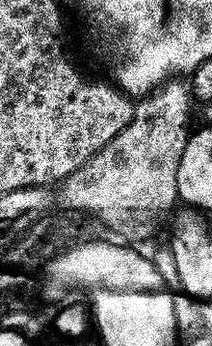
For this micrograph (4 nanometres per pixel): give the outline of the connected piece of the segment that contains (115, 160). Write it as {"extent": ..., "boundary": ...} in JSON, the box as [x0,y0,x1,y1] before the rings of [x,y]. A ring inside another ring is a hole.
{"extent":[55,80,190,240],"boundary":[[[169,80],[144,97],[133,108],[132,120],[96,155],[64,179],[58,187],[55,202],[65,210],[81,210],[94,216],[109,229],[125,238],[143,240],[152,236],[152,228],[176,199],[177,167],[189,135],[190,89],[186,83]]]}

